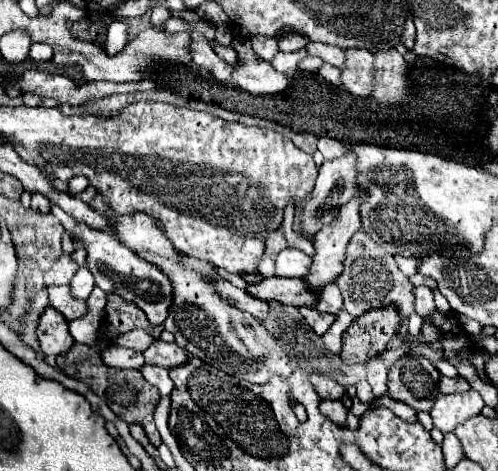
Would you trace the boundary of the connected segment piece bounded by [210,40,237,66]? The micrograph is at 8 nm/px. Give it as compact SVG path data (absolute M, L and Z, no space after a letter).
M212 40L210 42L210 45L211 45L212 49L214 50L214 52L226 63L228 63L232 66L236 63L237 54L231 45L224 47L222 45L220 45L218 42L216 42L216 40Z

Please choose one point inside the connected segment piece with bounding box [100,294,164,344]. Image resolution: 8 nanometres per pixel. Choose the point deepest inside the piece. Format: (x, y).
(121, 316)

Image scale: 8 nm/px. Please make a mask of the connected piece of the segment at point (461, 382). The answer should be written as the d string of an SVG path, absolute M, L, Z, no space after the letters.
M442 376L438 388L442 394L450 394L450 392L466 392L466 390L470 390L470 384L462 376L458 376L458 378Z

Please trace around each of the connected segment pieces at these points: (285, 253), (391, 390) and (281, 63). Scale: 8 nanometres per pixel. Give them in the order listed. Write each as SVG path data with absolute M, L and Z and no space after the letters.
M284 248L276 258L276 276L302 278L310 272L310 256L298 248Z
M406 356L398 360L390 370L388 370L388 396L394 400L402 400L414 410L428 410L438 394L438 378L440 372L434 368L434 364L422 356Z
M302 48L302 50L294 53L284 53L280 51L270 63L279 72L293 75L298 69L298 62L304 60L304 58L308 58L308 56L310 56L310 54L306 52L306 48Z

